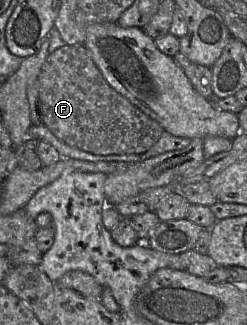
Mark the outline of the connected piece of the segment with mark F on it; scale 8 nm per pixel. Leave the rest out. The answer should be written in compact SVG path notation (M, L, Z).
M64 45L51 52L37 79L42 123L61 141L97 155L140 154L165 132L154 119L115 91L84 45Z

